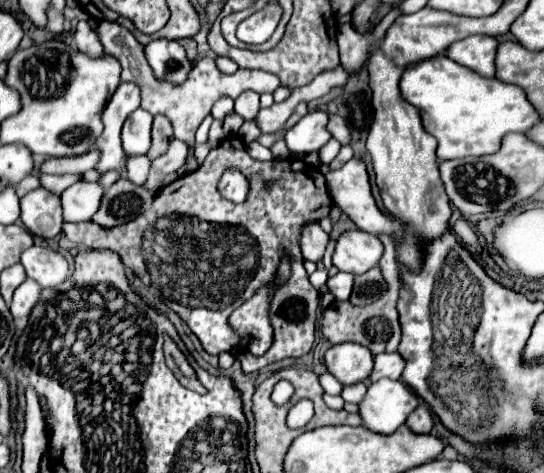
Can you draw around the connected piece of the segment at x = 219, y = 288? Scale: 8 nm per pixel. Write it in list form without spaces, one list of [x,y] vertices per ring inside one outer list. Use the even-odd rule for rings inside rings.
[[[228,136],[220,142],[216,150],[208,154],[206,162],[198,170],[180,176],[166,188],[160,188],[154,198],[154,206],[136,220],[130,220],[128,224],[114,228],[100,228],[94,222],[64,222],[62,232],[68,240],[82,242],[88,248],[106,248],[118,252],[124,264],[132,266],[134,274],[144,282],[144,286],[158,290],[162,300],[166,300],[166,306],[174,310],[190,326],[190,330],[198,336],[208,354],[220,354],[236,348],[240,338],[228,326],[228,316],[242,302],[252,298],[256,288],[274,278],[274,270],[278,266],[280,256],[292,256],[292,276],[284,286],[276,288],[276,294],[272,298],[270,320],[274,326],[274,342],[270,350],[260,358],[252,354],[238,354],[243,371],[252,373],[282,358],[300,358],[312,350],[320,292],[308,282],[308,274],[304,270],[304,258],[300,252],[300,228],[308,222],[320,222],[322,218],[326,218],[330,206],[332,196],[318,168],[308,166],[302,160],[254,160],[248,154],[248,148],[240,140],[240,136]],[[226,168],[246,168],[250,192],[246,200],[240,204],[226,200],[218,192],[218,182]]]

